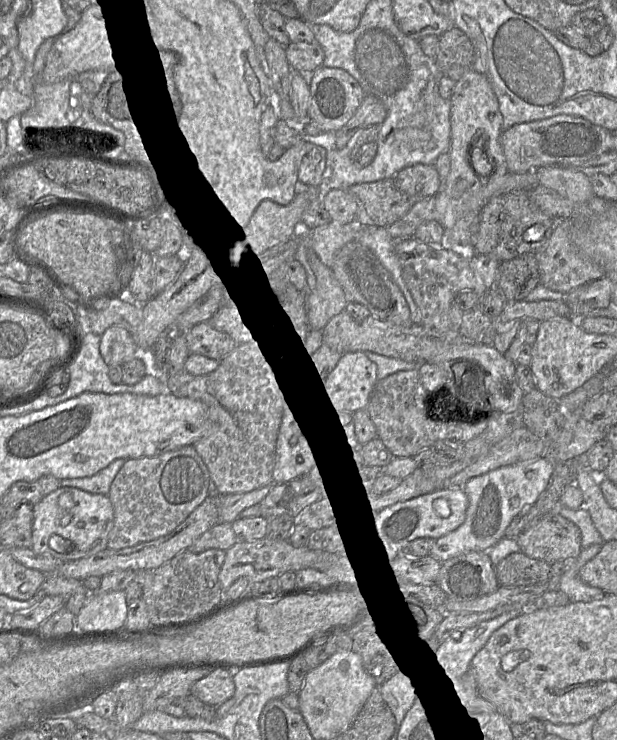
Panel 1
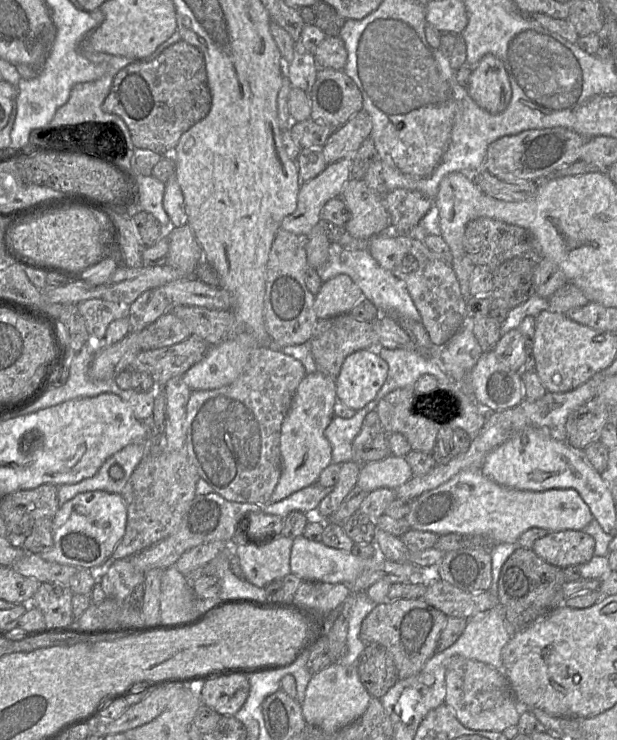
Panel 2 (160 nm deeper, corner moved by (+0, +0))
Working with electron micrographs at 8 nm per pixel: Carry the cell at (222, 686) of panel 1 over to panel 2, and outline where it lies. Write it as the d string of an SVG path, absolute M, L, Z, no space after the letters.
M240 674L212 679L199 686L202 705L221 716L234 716L244 705L249 691L248 676Z

